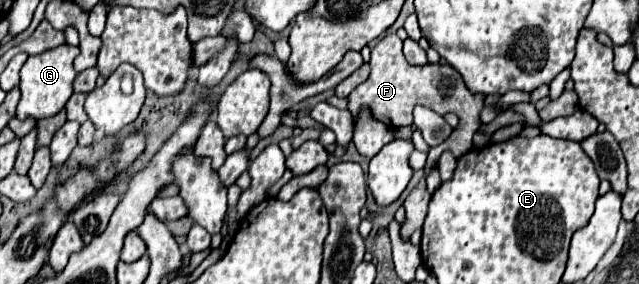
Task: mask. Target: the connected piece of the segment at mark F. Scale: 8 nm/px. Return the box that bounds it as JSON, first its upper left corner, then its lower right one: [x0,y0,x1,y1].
[349,35,485,165]

